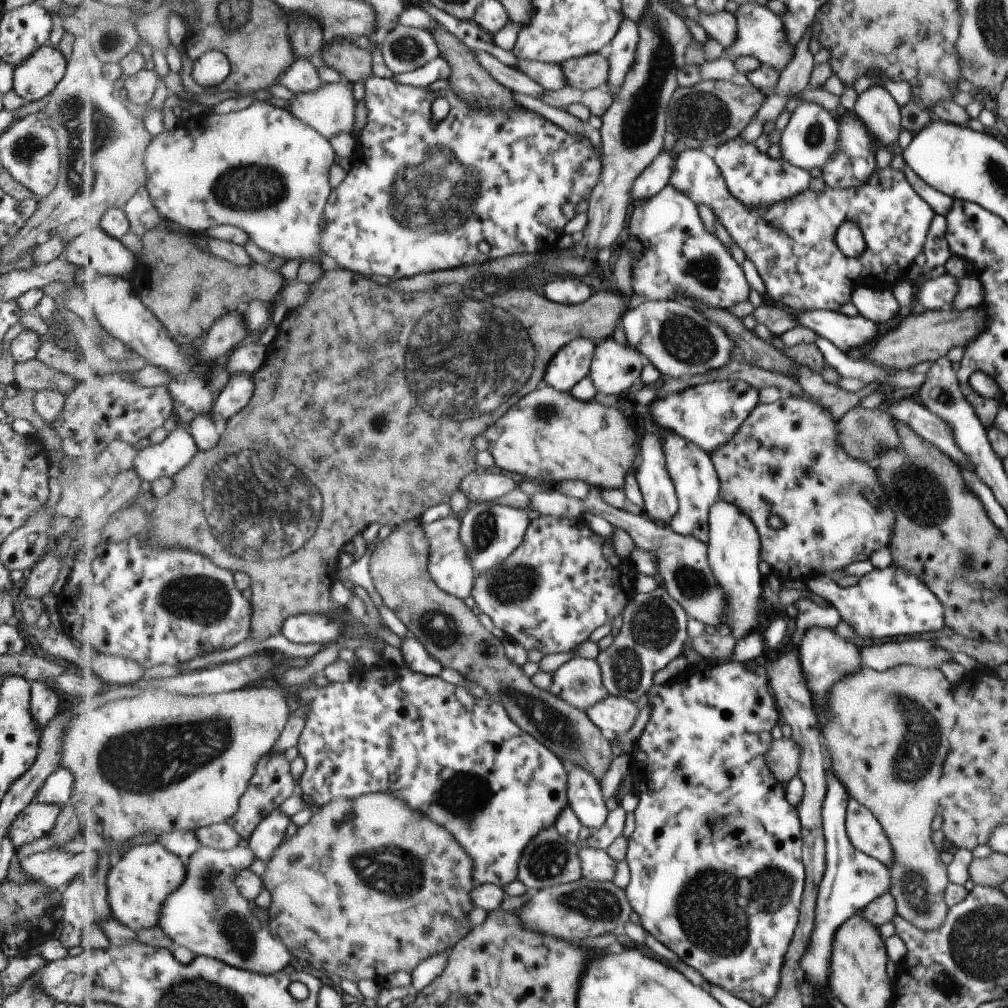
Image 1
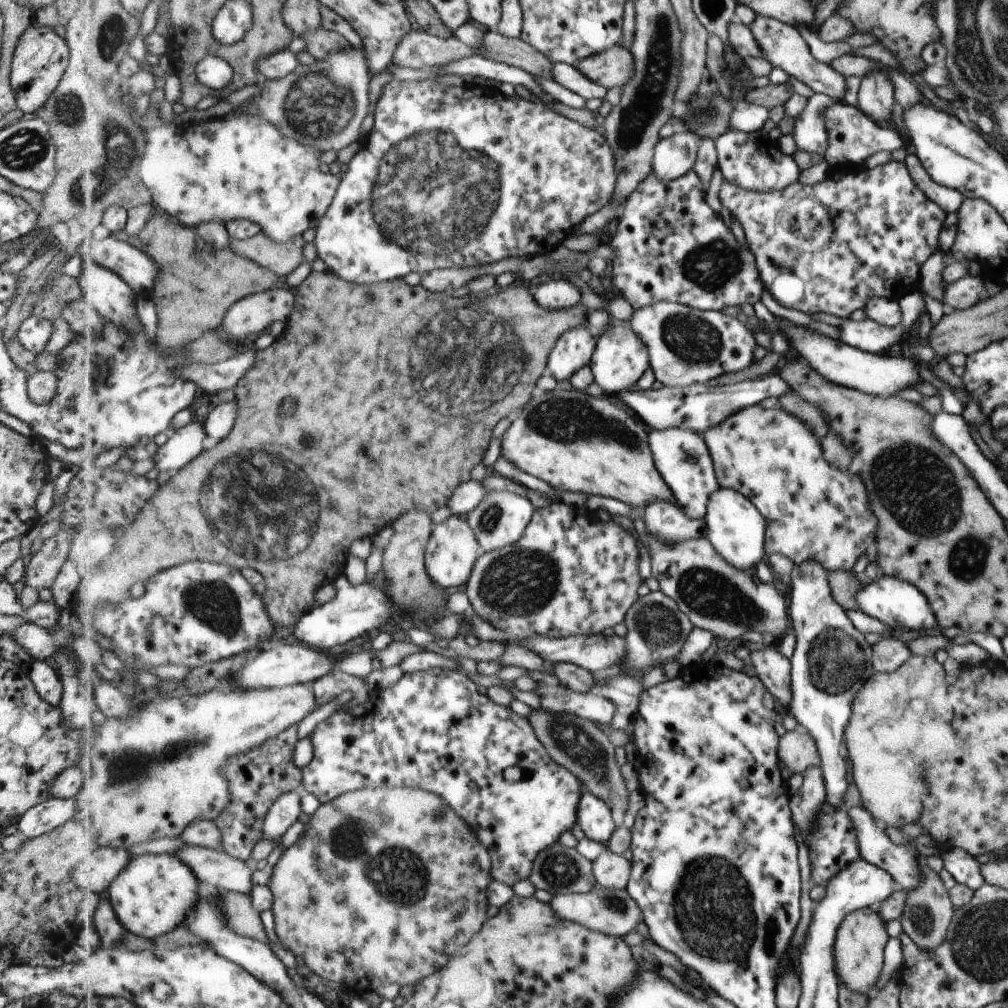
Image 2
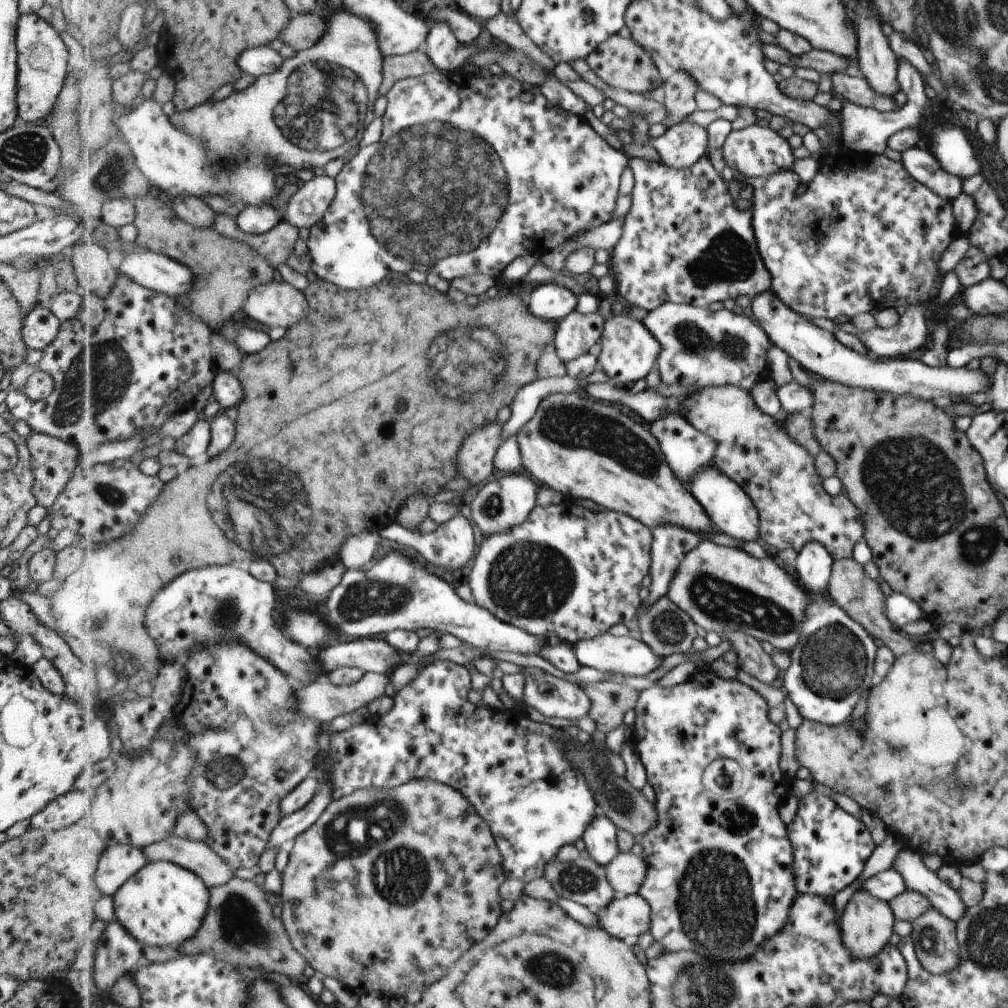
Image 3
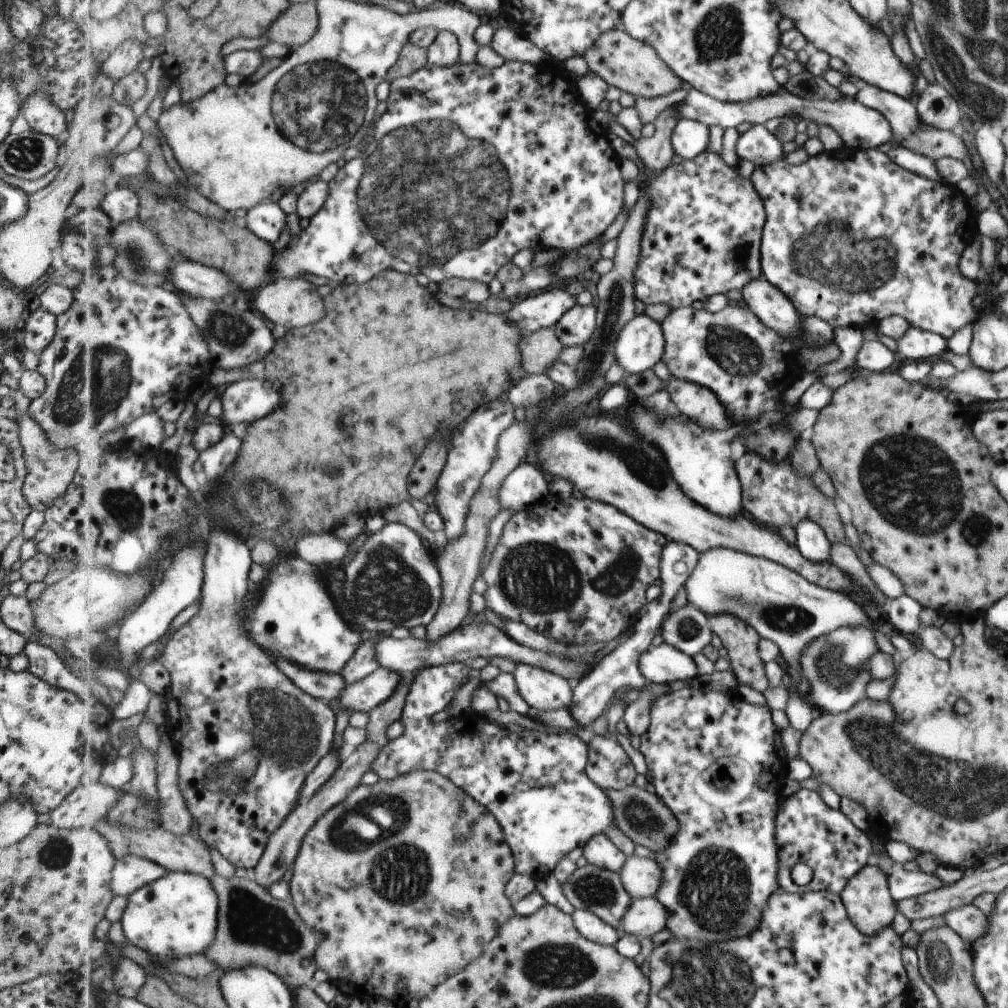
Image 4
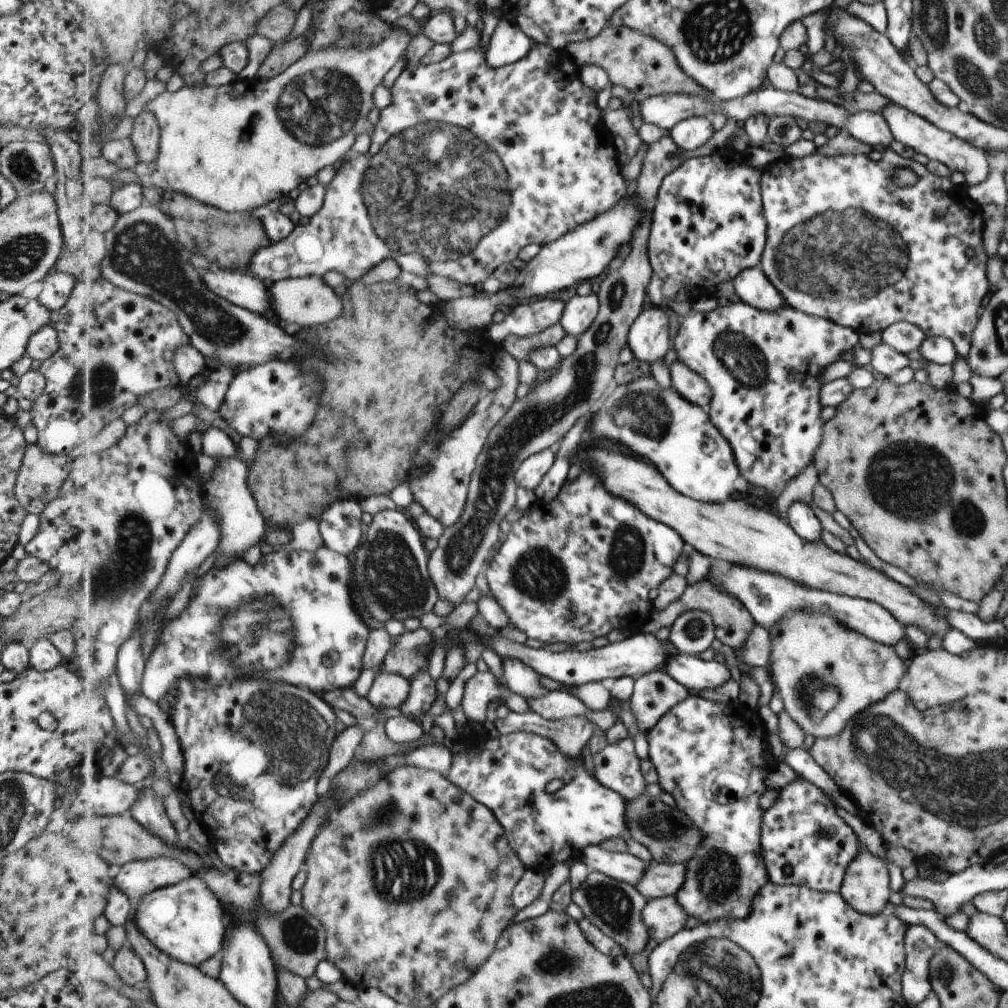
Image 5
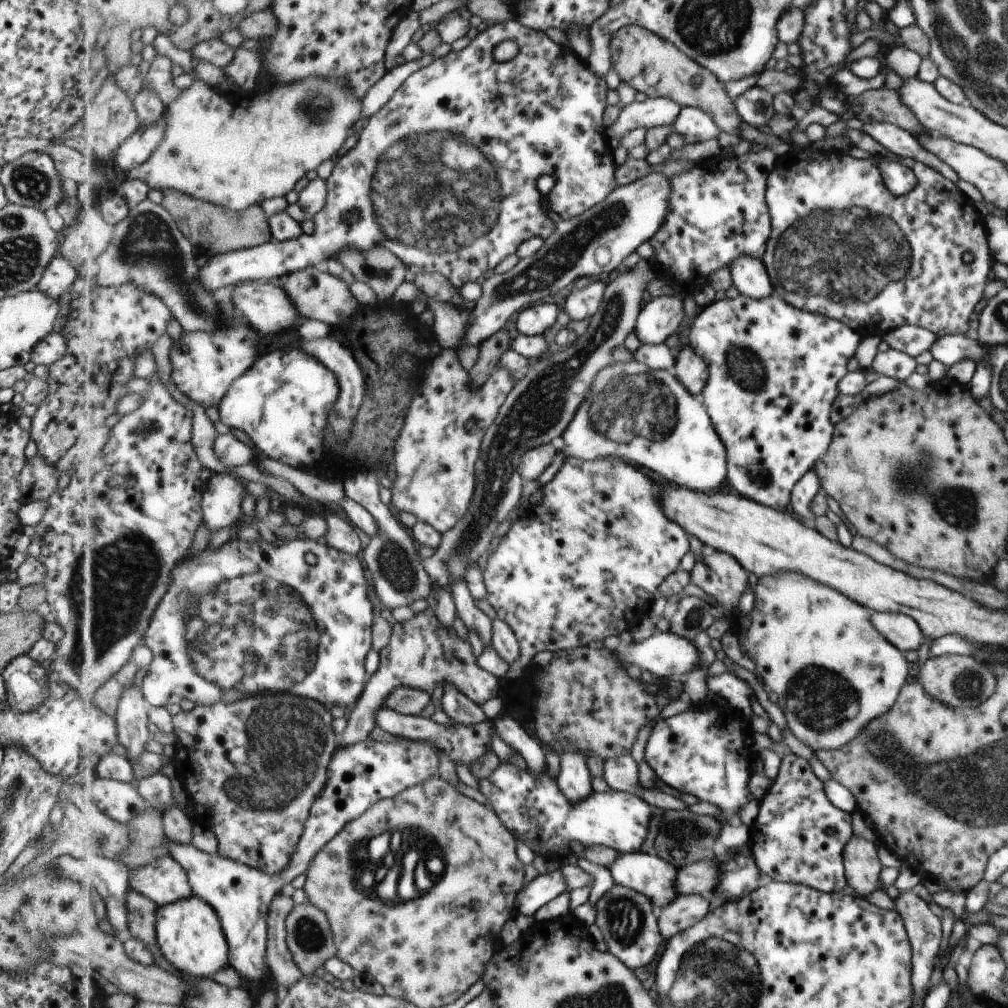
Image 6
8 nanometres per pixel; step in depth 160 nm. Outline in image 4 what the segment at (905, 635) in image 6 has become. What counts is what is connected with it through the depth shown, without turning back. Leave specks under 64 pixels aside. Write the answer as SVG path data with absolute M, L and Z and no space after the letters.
M718 548L704 552L685 586L690 604L704 610L707 616L734 614L777 646L788 691L787 707L783 711L788 726L799 732L803 732L816 715L800 696L802 678L799 661L803 648L815 637L833 633L841 627L867 627L874 632L872 621L865 618L861 604L855 604L849 596L843 596L839 591L825 590L825 587L819 588L815 583L809 584L802 575L779 563L733 549Z

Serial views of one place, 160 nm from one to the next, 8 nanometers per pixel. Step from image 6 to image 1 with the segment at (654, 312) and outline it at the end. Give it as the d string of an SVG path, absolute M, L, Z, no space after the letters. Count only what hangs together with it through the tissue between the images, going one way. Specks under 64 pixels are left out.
M615 338L597 343L590 372L598 392L618 396L630 394L632 386L639 382L647 360L629 342L621 344Z

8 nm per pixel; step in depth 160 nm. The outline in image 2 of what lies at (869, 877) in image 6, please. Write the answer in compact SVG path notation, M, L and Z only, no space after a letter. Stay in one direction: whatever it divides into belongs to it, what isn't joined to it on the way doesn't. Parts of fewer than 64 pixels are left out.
M875 908L857 909L846 914L836 932L834 957L839 980L849 990L863 993L865 996L873 991L883 964L883 946L887 939L885 923Z

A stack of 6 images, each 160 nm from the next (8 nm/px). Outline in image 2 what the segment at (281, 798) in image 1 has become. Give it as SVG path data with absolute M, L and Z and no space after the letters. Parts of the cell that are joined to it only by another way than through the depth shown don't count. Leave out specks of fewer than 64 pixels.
M293 725L277 737L271 737L259 748L251 749L249 753L243 753L242 756L235 756L225 766L225 772L231 782L233 801L214 821L222 832L223 851L233 858L253 863L254 848L263 840L264 822L275 801L285 793L303 790L302 768L293 764L297 742L299 742L297 725Z

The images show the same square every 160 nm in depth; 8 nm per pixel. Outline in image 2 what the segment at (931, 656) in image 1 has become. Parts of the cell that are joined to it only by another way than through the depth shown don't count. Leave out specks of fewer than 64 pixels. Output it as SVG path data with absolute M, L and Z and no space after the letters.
M894 637L882 638L872 644L872 669L875 673L890 673L911 656L909 649Z

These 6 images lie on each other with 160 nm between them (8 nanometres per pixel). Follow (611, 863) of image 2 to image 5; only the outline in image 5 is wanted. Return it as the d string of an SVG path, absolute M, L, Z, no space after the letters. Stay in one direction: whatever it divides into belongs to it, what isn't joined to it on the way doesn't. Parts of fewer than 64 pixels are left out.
M686 863L649 864L643 881L635 886L648 901L666 896L676 896L685 886L687 871Z

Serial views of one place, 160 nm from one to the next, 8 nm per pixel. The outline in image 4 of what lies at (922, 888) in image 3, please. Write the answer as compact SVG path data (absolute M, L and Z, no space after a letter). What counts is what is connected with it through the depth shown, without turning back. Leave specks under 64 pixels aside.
M973 904L951 909L942 915L945 925L963 938L967 945L985 936L989 921L987 917Z

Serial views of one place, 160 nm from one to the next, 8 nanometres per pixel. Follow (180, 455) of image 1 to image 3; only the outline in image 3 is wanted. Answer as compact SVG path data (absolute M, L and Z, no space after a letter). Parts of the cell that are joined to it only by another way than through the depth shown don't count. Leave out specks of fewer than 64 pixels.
M199 419L183 438L176 441L175 450L193 462L199 462L206 458L211 441L211 423Z

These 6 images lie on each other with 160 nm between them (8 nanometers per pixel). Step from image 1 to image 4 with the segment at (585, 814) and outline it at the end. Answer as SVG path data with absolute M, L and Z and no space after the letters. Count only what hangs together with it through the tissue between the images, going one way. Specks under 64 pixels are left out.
M605 833L595 835L586 844L583 848L583 856L591 865L618 873L629 860L629 857L620 848L617 848Z

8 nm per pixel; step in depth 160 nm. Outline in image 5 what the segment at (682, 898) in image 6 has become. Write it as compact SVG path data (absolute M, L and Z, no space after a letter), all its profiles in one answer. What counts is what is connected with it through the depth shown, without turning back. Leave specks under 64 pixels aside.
M676 896L651 899L643 911L650 935L658 943L685 929L689 915Z

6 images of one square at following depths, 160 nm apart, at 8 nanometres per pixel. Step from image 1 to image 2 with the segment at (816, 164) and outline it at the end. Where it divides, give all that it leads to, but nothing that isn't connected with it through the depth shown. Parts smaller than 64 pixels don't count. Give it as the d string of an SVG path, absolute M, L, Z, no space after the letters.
M814 93L808 98L805 108L795 118L791 133L797 149L823 156L827 135L822 112L832 102L832 98L823 93Z

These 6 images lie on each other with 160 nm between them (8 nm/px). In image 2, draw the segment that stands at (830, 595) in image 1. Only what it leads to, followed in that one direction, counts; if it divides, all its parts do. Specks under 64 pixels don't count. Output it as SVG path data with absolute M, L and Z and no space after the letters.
M883 575L878 582L873 580L872 583L865 585L856 594L856 603L858 610L892 627L891 630L904 628L921 630L921 628L931 628L937 625L935 614L924 594L913 584L903 582L895 576Z

